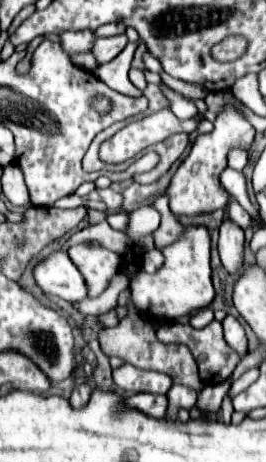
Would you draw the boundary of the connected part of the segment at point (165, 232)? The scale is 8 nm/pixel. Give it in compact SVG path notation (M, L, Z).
M169 208L159 210L159 212L161 212L161 226L153 232L153 236L155 236L155 246L157 246L157 248L163 248L163 246L167 246L167 244L171 244L171 242L177 240L179 232L183 232L183 226L181 226L179 220L171 214Z

